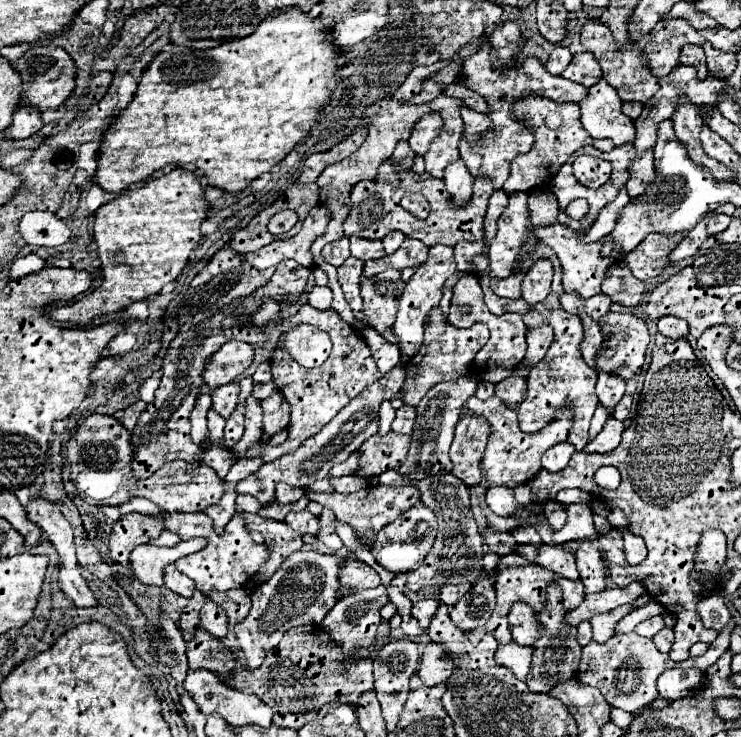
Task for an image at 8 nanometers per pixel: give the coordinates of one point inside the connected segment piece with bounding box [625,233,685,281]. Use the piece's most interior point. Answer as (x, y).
(647, 259)

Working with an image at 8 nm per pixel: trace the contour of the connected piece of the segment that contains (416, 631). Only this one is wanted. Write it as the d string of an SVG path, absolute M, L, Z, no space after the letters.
M403 613L401 631L403 631L407 637L419 637L421 633L425 633L425 629L423 629L421 625L417 625L417 621L411 617L411 613Z

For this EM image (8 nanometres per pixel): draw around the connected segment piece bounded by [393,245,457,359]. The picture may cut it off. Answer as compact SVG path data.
M435 245L429 249L429 255L427 255L427 261L423 265L419 265L417 273L409 279L407 287L405 287L405 293L399 301L399 311L397 311L397 321L393 325L393 333L397 337L397 347L401 349L401 355L403 357L413 357L421 343L423 343L423 325L425 325L425 317L429 313L429 309L433 305L439 303L441 299L441 287L445 283L447 277L451 277L453 273L457 271L455 267L455 261L453 261L453 249L447 247L447 245Z

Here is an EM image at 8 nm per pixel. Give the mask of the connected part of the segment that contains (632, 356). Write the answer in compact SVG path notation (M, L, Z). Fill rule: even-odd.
M609 313L603 323L603 347L611 357L597 357L597 371L617 373L631 379L645 361L649 331L643 319L625 313Z

